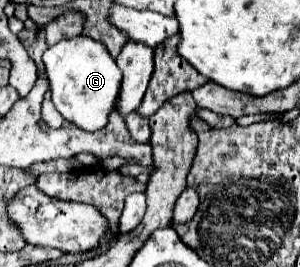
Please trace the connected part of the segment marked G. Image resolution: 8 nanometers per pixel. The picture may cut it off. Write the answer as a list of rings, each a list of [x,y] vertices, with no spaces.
[[[90,37],[62,39],[44,53],[44,65],[50,79],[52,101],[58,113],[82,131],[98,131],[108,123],[108,115],[116,109],[122,71],[110,57],[108,49]]]

